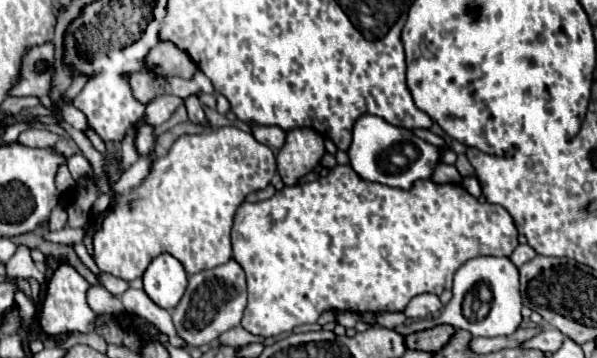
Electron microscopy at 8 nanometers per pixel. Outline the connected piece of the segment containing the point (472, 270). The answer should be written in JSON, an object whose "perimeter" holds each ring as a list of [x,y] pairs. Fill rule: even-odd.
{"perimeter":[[[476,257],[476,259],[466,261],[454,275],[452,293],[454,295],[452,295],[450,303],[442,309],[436,323],[448,323],[454,329],[464,329],[464,331],[472,333],[472,337],[512,335],[520,327],[522,297],[520,297],[520,289],[518,289],[518,269],[506,257]],[[482,285],[490,289],[490,301],[486,303],[488,313],[486,313],[484,305],[480,307],[480,301],[476,297],[478,289]],[[466,301],[470,307],[466,305]]]}

